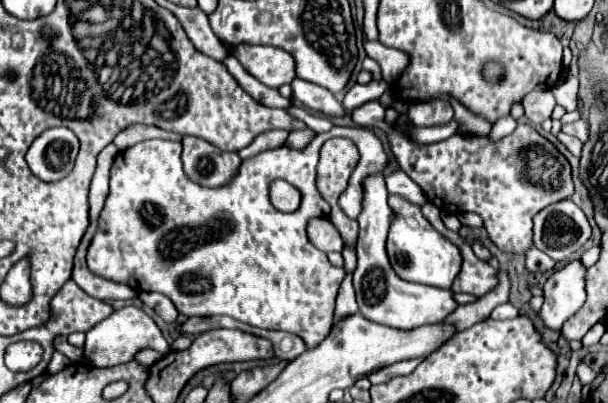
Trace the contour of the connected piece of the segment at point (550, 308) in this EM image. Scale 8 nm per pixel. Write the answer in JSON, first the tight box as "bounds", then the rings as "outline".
{"bounds":[540,259,586,329],"outline":[[[580,259],[570,261],[560,271],[552,273],[544,283],[544,305],[540,317],[546,327],[560,329],[586,301],[586,267]]]}

